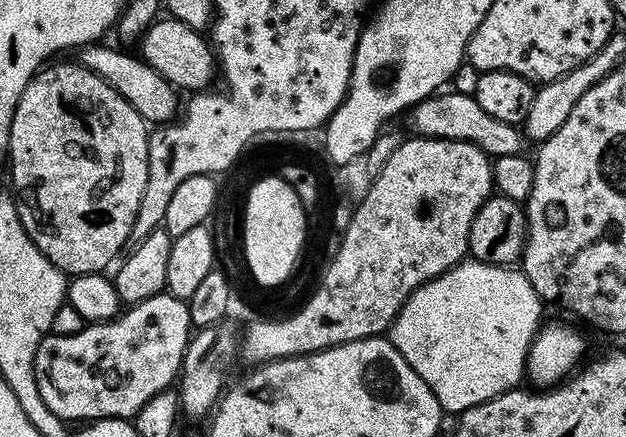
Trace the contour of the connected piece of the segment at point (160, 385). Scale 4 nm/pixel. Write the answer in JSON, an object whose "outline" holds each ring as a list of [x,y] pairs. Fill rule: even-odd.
{"outline":[[[166,292],[124,309],[112,321],[84,325],[83,330],[73,336],[50,333],[39,342],[35,357],[35,379],[37,388],[41,388],[41,400],[45,400],[49,412],[64,420],[134,419],[142,406],[178,379],[192,333],[187,302]]]}

